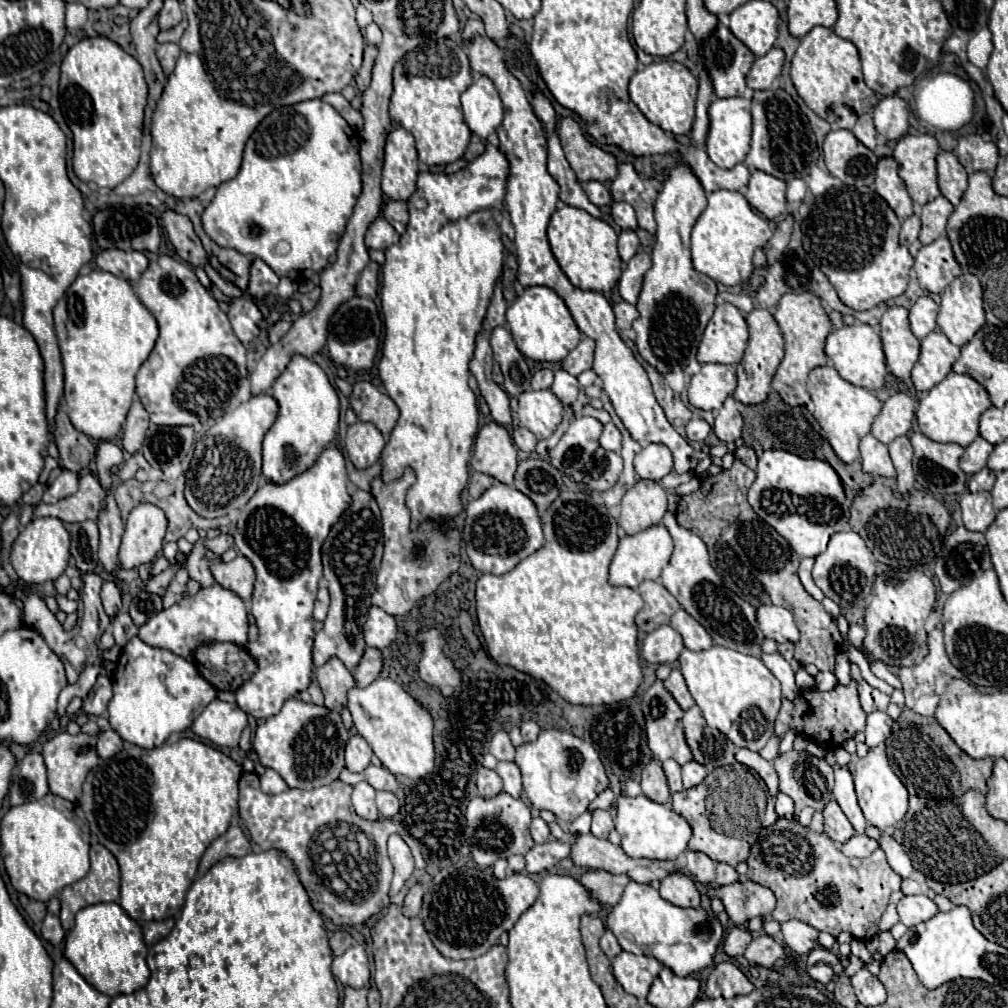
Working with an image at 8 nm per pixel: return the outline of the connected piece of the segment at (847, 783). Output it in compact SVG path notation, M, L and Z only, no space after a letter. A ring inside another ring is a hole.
M834 766L834 776L836 776L834 798L840 804L840 808L846 814L846 818L856 828L856 832L862 834L864 828L866 828L866 820L864 820L864 814L862 814L862 810L858 806L858 800L856 800L852 774L850 774L850 770L846 766Z

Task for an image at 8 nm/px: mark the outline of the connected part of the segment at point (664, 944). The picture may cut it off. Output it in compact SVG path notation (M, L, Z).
M630 882L626 886L622 900L608 914L608 930L614 932L622 950L652 956L676 976L690 976L710 966L724 936L716 914L712 918L704 908L678 908L668 900L662 900L658 890L650 884L638 882Z

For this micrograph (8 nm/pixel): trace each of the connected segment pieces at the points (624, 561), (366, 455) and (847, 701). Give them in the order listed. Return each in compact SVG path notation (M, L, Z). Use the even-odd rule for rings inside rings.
M664 524L650 526L634 536L622 536L618 550L610 562L610 584L636 588L644 580L658 580L664 566L670 562L672 548L674 548L672 536L670 536L670 532L666 532Z
M356 422L348 426L346 452L358 470L372 466L380 458L382 448L384 448L384 438L374 424Z
M834 686L828 692L820 692L816 688L812 690L800 690L798 696L790 700L782 700L780 714L776 718L776 736L784 738L788 730L794 730L796 734L804 736L806 740L814 740L828 748L842 746L848 738L852 738L856 732L864 730L866 724L866 712L860 706L858 700L858 686Z

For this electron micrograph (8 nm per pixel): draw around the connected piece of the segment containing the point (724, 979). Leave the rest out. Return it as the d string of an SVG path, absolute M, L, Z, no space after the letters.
M722 962L718 966L714 966L714 970L708 976L706 982L706 996L708 998L732 998L732 996L740 996L740 994L750 994L754 990L752 982L740 972L740 968L736 968L730 962Z

